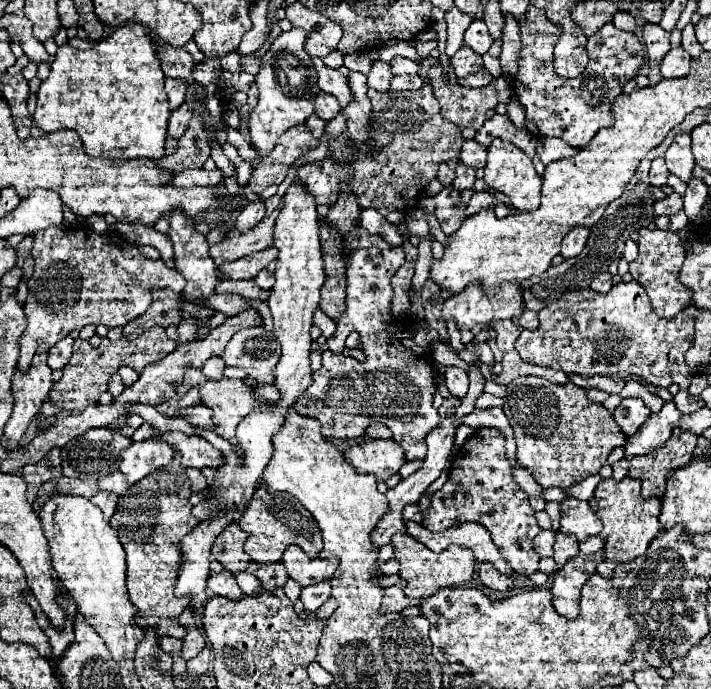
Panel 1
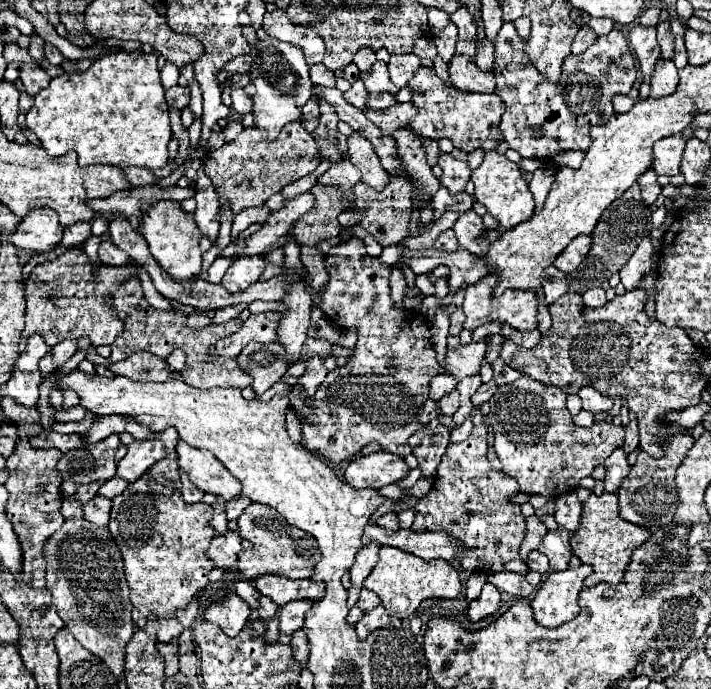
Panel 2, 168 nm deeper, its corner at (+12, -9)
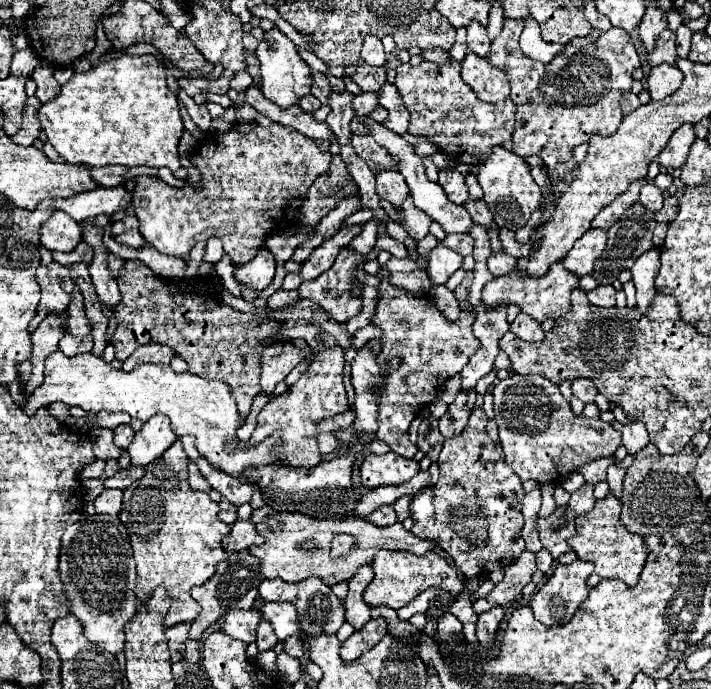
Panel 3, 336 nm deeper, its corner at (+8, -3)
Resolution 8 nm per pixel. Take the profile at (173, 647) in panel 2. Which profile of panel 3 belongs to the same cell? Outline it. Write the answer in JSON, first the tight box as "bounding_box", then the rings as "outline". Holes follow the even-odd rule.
{"bounding_box":[166,623,192,663],"outline":[[[178,623],[166,629],[166,639],[168,639],[168,647],[172,653],[172,663],[180,661],[184,657],[184,649],[186,649],[186,641],[188,641],[188,631],[190,631],[192,623]]]}

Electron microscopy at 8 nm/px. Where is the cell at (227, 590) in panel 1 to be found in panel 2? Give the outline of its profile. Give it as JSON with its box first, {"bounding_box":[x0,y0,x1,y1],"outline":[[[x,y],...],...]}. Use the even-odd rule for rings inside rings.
{"bounding_box":[204,593,250,637],"outline":[[[236,593],[224,595],[220,601],[206,601],[204,619],[220,625],[228,637],[236,637],[250,617],[248,603]]]}

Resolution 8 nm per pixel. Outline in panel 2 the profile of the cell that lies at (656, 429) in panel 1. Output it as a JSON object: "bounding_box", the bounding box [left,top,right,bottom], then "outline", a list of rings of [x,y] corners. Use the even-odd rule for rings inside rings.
{"bounding_box":[604,447,630,491],"outline":[[[620,447],[616,449],[608,459],[606,459],[606,477],[604,477],[604,485],[606,491],[616,491],[616,487],[620,485],[620,481],[628,475],[630,471],[630,463],[626,459],[626,451]]]}

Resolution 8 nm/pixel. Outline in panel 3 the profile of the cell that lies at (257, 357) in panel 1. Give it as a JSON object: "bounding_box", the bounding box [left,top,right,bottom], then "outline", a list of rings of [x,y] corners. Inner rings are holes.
{"bounding_box":[260,341,306,393],"outline":[[[284,341],[284,343],[276,343],[270,345],[264,355],[262,355],[262,377],[260,377],[260,385],[264,389],[264,393],[272,393],[274,387],[286,379],[286,375],[306,357],[306,353],[298,347],[294,347],[294,343]]]}

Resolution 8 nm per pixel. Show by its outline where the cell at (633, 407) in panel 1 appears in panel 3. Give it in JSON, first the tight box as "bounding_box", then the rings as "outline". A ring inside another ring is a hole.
{"bounding_box":[622,423,648,455],"outline":[[[628,423],[622,429],[622,445],[630,455],[636,455],[642,447],[648,445],[648,431],[642,423]]]}

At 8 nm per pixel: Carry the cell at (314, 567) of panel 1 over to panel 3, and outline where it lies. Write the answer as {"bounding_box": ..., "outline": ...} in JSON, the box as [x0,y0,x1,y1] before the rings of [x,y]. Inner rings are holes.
{"bounding_box":[258,579,344,637],"outline":[[[272,579],[272,581],[262,581],[258,587],[258,593],[262,601],[276,601],[276,603],[292,603],[298,611],[300,619],[300,631],[306,637],[316,637],[316,635],[334,635],[342,623],[344,623],[344,605],[342,601],[332,593],[328,585],[324,585],[320,579],[304,579],[300,583],[284,583],[282,579]]]}

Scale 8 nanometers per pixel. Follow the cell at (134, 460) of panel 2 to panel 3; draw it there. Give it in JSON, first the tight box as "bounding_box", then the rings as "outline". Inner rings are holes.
{"bounding_box":[126,415,176,465],"outline":[[[154,415],[144,423],[144,427],[136,433],[134,441],[126,449],[132,457],[132,465],[148,465],[158,459],[172,443],[176,441],[174,431],[170,429],[170,421],[166,415]]]}

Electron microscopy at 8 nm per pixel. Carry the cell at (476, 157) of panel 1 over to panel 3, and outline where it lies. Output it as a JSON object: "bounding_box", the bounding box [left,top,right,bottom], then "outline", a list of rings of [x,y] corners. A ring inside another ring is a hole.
{"bounding_box":[438,169,468,205],"outline":[[[456,169],[452,171],[440,171],[440,179],[438,183],[442,185],[444,193],[448,195],[448,199],[456,205],[464,205],[468,201],[468,189],[464,183],[464,175],[458,173]]]}

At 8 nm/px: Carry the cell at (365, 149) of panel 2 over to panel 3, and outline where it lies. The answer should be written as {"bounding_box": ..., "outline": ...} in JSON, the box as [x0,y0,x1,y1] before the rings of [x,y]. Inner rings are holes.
{"bounding_box":[376,171,410,209],"outline":[[[384,171],[384,175],[376,175],[376,193],[380,195],[380,199],[390,201],[396,209],[400,209],[404,199],[410,197],[404,177],[394,171]]]}

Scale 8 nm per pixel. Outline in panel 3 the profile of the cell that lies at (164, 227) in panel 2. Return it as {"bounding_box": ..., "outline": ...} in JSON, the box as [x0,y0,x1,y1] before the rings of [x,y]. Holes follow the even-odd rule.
{"bounding_box":[132,123,330,265],"outline":[[[236,123],[236,125],[234,125],[230,131],[226,131],[226,133],[216,133],[216,131],[206,133],[206,137],[200,139],[198,145],[192,149],[192,153],[190,153],[190,163],[200,171],[200,187],[198,187],[198,189],[194,189],[192,185],[184,185],[182,189],[174,189],[174,187],[168,187],[168,185],[166,185],[162,179],[158,179],[158,177],[148,177],[148,175],[136,177],[136,187],[134,187],[134,193],[132,193],[132,207],[134,207],[134,213],[136,213],[138,221],[140,221],[140,233],[142,233],[142,237],[146,239],[146,243],[150,243],[152,247],[156,247],[160,253],[164,253],[164,255],[176,255],[176,257],[186,255],[186,253],[194,247],[194,243],[198,243],[200,239],[218,237],[218,239],[224,243],[226,255],[228,255],[234,263],[238,263],[238,265],[240,265],[240,263],[248,263],[252,257],[256,257],[258,251],[260,251],[262,247],[266,247],[266,239],[268,239],[272,233],[276,233],[276,231],[280,231],[280,229],[286,229],[286,227],[292,223],[294,213],[302,207],[302,201],[308,197],[308,189],[310,189],[310,185],[314,183],[314,179],[316,179],[318,175],[330,173],[330,153],[322,153],[322,151],[318,149],[318,145],[316,145],[314,139],[308,139],[306,135],[300,135],[300,133],[298,133],[296,129],[292,129],[292,127],[280,127],[278,123],[272,123],[270,127],[262,127],[262,125],[258,125],[258,123]]]}

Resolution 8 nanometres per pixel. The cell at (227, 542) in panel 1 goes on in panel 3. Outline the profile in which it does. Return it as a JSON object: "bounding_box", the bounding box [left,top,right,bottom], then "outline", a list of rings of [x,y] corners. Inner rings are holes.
{"bounding_box":[222,519,264,553],"outline":[[[238,519],[232,525],[232,533],[228,537],[224,537],[222,547],[226,553],[238,553],[244,549],[250,549],[254,545],[262,545],[264,539],[256,533],[256,527],[250,519]]]}

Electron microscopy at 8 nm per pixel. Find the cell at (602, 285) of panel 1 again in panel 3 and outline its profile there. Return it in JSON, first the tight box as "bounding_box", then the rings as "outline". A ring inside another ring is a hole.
{"bounding_box":[588,285,616,307],"outline":[[[600,285],[594,291],[588,291],[588,301],[598,307],[614,307],[616,305],[616,289],[612,285]]]}

